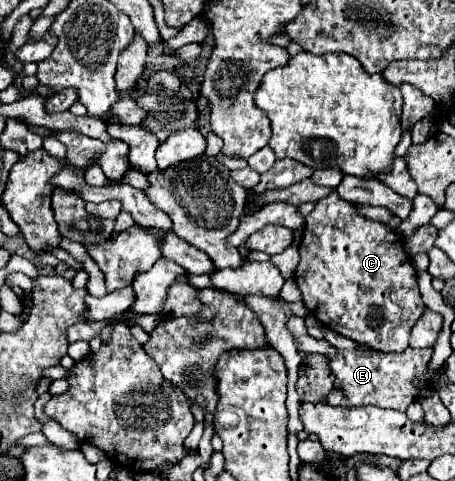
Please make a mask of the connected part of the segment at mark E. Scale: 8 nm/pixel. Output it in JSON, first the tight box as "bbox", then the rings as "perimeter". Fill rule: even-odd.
{"bbox":[325,349,435,411],"perimeter":[[[337,349],[335,355],[327,355],[329,369],[335,375],[333,389],[325,399],[333,407],[357,407],[357,405],[375,405],[381,409],[405,411],[417,397],[419,387],[413,385],[413,379],[421,379],[421,387],[427,387],[435,377],[427,369],[433,355],[429,349],[405,349],[403,353],[363,353],[363,351],[343,351]]]}

